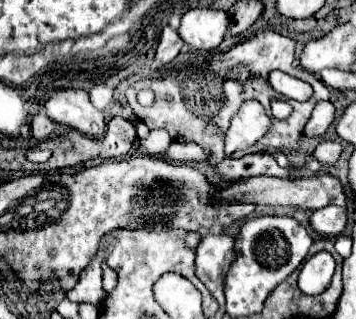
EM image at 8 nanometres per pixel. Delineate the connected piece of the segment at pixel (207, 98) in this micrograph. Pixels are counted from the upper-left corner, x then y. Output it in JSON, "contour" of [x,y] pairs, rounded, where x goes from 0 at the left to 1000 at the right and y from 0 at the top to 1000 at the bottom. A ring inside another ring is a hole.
{"contour":[[[739,94],[722,100],[705,125],[688,125],[666,144],[654,144],[643,163],[610,163],[598,169],[587,188],[570,194],[570,207],[559,219],[492,219],[486,232],[463,238],[463,245],[430,245],[430,251],[390,251],[379,257],[357,288],[357,320],[362,332],[379,345],[385,370],[419,401],[458,401],[475,414],[475,426],[486,439],[520,439],[520,445],[548,445],[559,458],[570,458],[576,470],[593,470],[593,495],[587,514],[615,514],[632,489],[626,458],[632,458],[632,420],[643,401],[643,376],[666,357],[671,332],[688,313],[722,313],[739,326],[739,339],[750,345],[750,361],[761,370],[764,395],[756,417],[739,439],[739,458],[761,458],[761,464],[834,464],[840,458],[840,433],[851,426],[851,401],[874,364],[879,332],[896,313],[924,313],[930,288],[924,276],[890,251],[874,226],[862,226],[857,213],[823,207],[829,182],[823,182],[823,157],[829,157],[829,132],[806,113],[789,113],[778,100],[761,94]],[[761,219],[795,219],[840,251],[857,251],[874,263],[879,276],[879,301],[874,313],[857,320],[834,320],[834,313],[812,313],[812,326],[823,332],[823,357],[798,376],[772,373],[761,361],[761,307],[772,307],[778,295],[767,295],[767,282],[756,282],[744,270],[744,238]],[[396,276],[424,276],[435,288],[435,326],[424,339],[390,332],[385,326],[385,282]],[[581,382],[598,382],[621,401],[621,414],[610,426],[576,426],[570,420],[570,395]]]}

